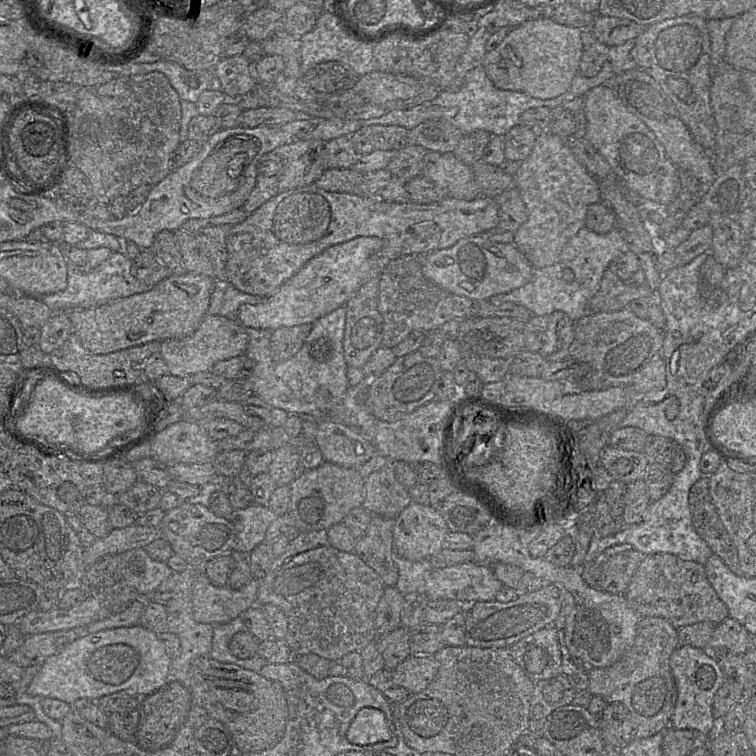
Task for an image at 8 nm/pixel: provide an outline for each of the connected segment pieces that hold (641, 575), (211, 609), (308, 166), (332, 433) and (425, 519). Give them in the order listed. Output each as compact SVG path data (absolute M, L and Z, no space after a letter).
M673 554L645 556L624 596L639 616L664 618L677 629L699 622L720 624L729 617L726 605L707 578L704 565Z
M201 571L192 589L192 611L199 623L223 624L256 605L258 580L252 578L240 590L214 586Z
M297 139L274 149L282 160L278 180L279 193L315 183L327 169L326 142L317 139Z
M318 420L314 439L324 461L358 469L371 459L376 450L358 429L330 420Z
M411 502L395 518L395 554L411 561L429 560L444 548L448 532L443 517L435 507Z

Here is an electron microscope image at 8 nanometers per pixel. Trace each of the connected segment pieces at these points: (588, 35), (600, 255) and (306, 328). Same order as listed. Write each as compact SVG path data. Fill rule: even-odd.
M591 28L582 29L581 39L583 52L578 74L591 78L596 76L603 64L609 60L609 47L596 39Z
M584 226L567 242L555 264L533 268L532 278L527 284L511 292L492 296L488 300L493 304L513 302L522 305L529 309L533 316L549 316L555 311L562 311L571 320L577 321L591 314L589 300L598 292L604 272L614 260L628 250L617 228L605 234L598 234ZM564 269L573 272L571 282L563 279Z
M312 323L281 327L273 331L270 350L274 363L293 357L303 346L312 329Z

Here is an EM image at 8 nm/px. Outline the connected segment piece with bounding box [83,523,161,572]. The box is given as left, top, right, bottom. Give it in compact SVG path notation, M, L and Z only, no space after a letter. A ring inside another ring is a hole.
M139 524L112 529L103 538L86 547L83 552L83 562L86 568L105 555L119 555L135 548L145 548L151 542L161 538L159 527L148 527Z

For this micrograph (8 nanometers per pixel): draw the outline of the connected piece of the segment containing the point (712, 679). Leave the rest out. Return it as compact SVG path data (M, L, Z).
M679 645L671 654L669 665L677 686L677 701L670 726L711 735L719 727L719 721L712 711L713 699L726 679L716 657L707 649Z

